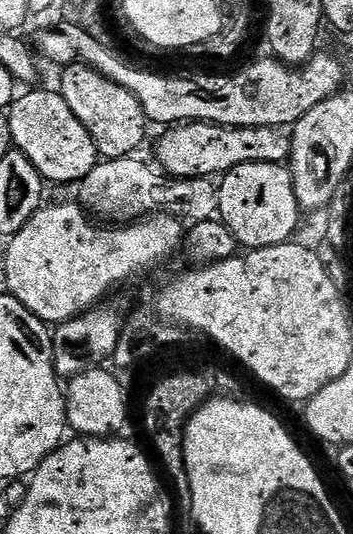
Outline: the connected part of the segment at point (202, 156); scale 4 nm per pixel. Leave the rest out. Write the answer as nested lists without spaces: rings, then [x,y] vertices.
[[[184,123],[166,130],[157,145],[160,168],[175,179],[215,179],[245,163],[284,164],[291,156],[291,138],[286,132],[269,127],[232,129],[225,125]]]

